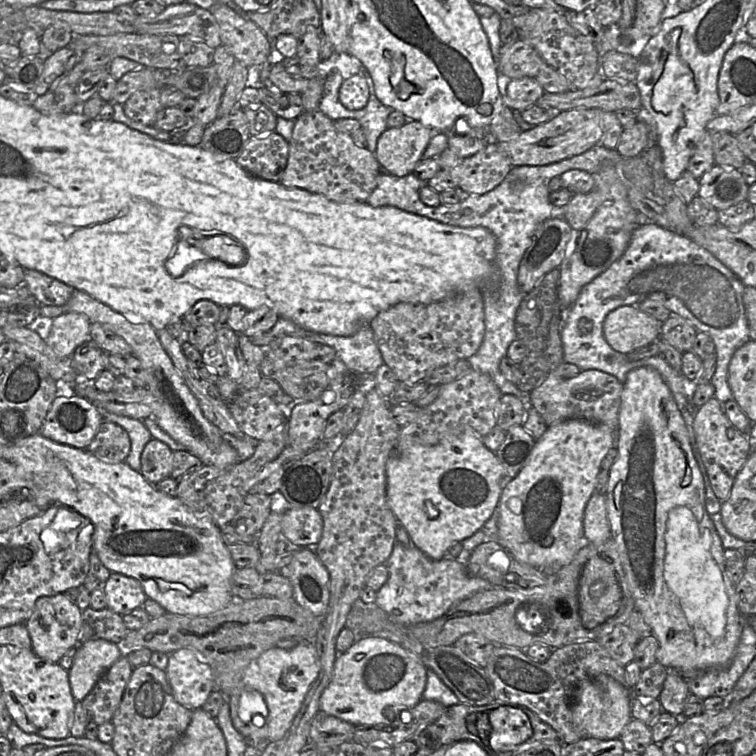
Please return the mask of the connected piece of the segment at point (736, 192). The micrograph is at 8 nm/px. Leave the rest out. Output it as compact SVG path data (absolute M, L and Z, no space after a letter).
M715 164L699 179L698 196L719 211L746 200L748 189L737 169Z

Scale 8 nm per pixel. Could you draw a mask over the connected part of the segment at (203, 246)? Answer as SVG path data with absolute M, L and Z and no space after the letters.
M213 235L199 241L199 248L208 257L236 266L244 260L244 250L239 242L227 235Z

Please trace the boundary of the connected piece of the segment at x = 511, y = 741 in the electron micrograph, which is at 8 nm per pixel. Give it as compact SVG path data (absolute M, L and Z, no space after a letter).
M500 706L487 715L490 724L488 745L495 753L505 753L505 746L522 744L533 734L528 717L518 707Z

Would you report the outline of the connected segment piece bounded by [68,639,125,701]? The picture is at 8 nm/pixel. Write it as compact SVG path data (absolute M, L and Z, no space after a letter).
M104 639L79 643L73 664L68 670L74 699L82 701L104 672L124 653L120 644Z

